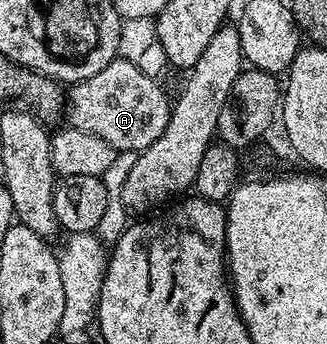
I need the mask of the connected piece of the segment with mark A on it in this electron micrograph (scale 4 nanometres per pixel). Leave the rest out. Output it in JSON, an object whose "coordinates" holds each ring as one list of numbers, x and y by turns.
{"coordinates":[[117,58,109,62,101,74,93,74,93,78,70,85,65,96,66,123,77,130,97,134,97,138,105,138,116,153,144,152,165,134,165,126,171,117,172,101,169,96,167,100,159,83,156,77,141,74,134,59]]}

